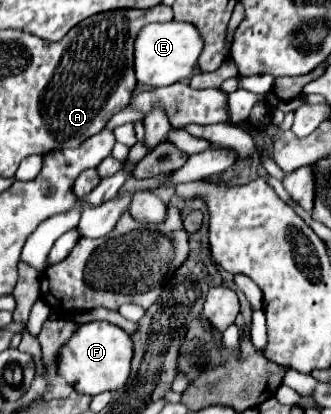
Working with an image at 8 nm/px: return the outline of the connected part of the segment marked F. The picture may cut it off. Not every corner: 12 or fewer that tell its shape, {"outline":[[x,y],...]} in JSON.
{"outline":[[83,324],[61,348],[59,374],[79,394],[119,392],[131,336]]}

